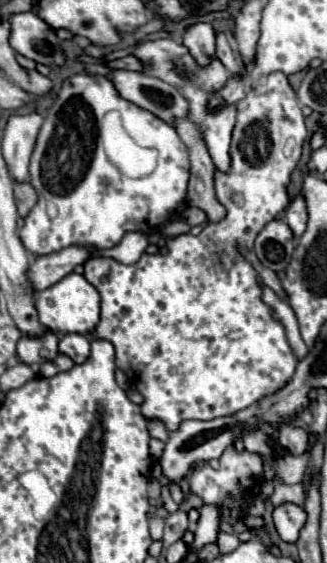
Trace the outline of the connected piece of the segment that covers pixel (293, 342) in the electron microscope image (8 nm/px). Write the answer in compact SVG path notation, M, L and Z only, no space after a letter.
M264 288L264 296L262 296L262 298L264 298L264 302L270 304L270 308L274 310L274 318L284 324L286 336L288 336L288 340L290 340L290 346L294 348L294 354L296 354L298 358L306 356L308 346L306 346L304 340L300 338L298 322L296 322L296 316L294 316L290 304L284 302L284 300L278 300L278 296L274 296L274 292L272 292L270 288Z

